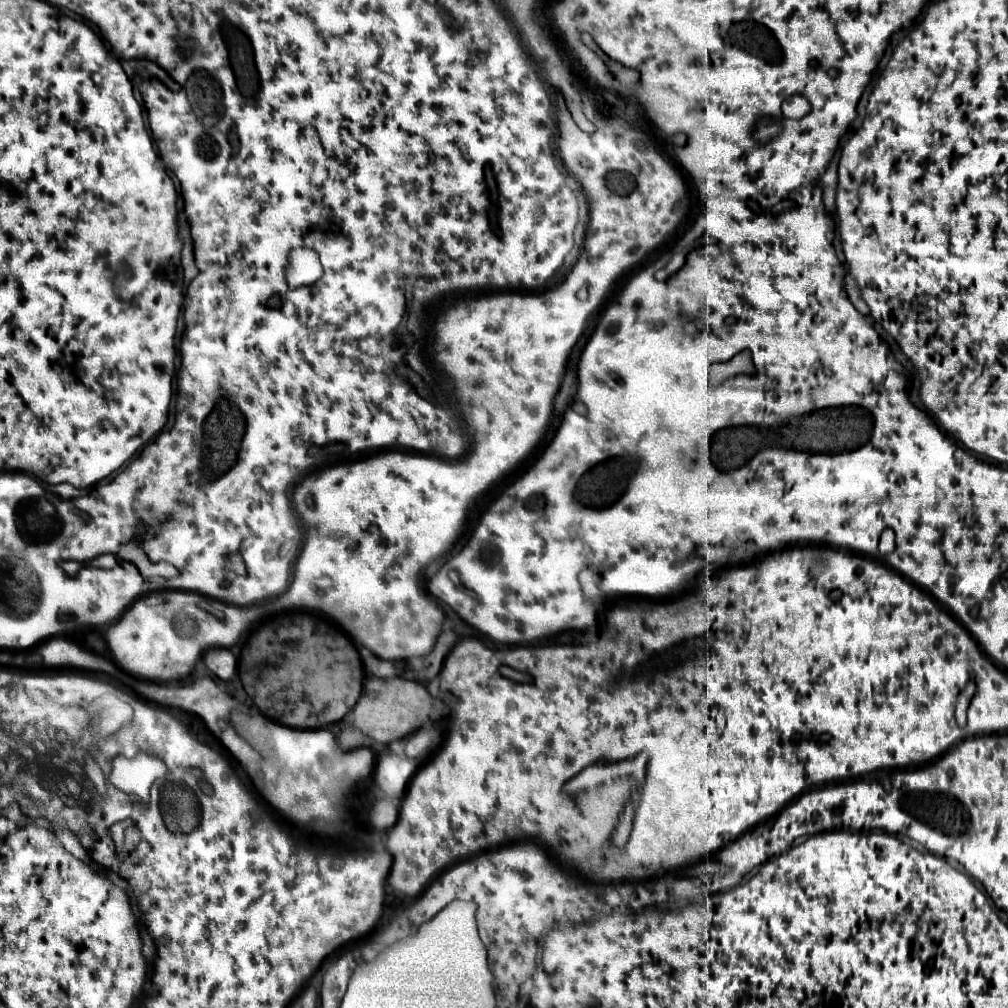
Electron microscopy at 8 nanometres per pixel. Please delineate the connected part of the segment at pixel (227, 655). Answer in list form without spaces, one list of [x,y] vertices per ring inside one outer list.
[[[212,648],[204,654],[204,664],[220,680],[230,680],[236,672],[236,658],[228,648]]]

